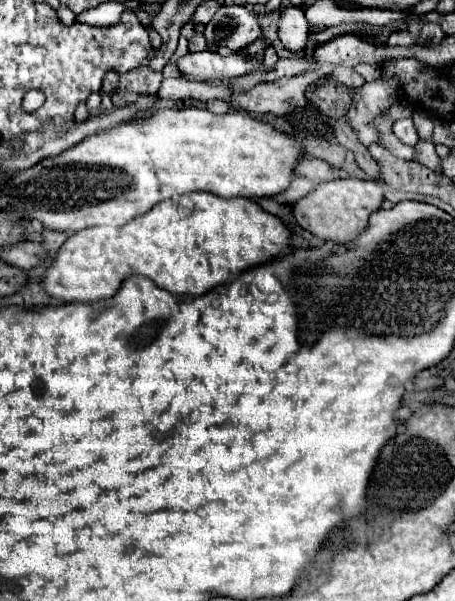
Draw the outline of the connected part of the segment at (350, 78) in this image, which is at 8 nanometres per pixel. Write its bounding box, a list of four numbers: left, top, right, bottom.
[330,67,364,89]

